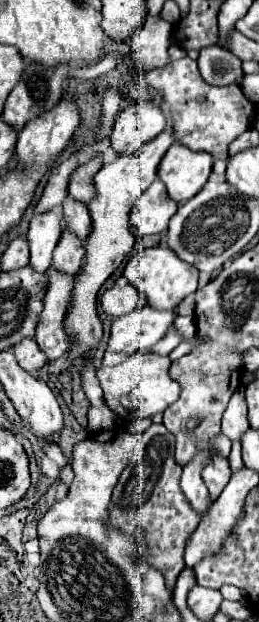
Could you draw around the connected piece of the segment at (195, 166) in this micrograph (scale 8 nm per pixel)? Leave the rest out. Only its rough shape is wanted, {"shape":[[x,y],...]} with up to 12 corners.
{"shape":[[172,143],[158,177],[176,203],[192,199],[212,171],[208,153]]}

